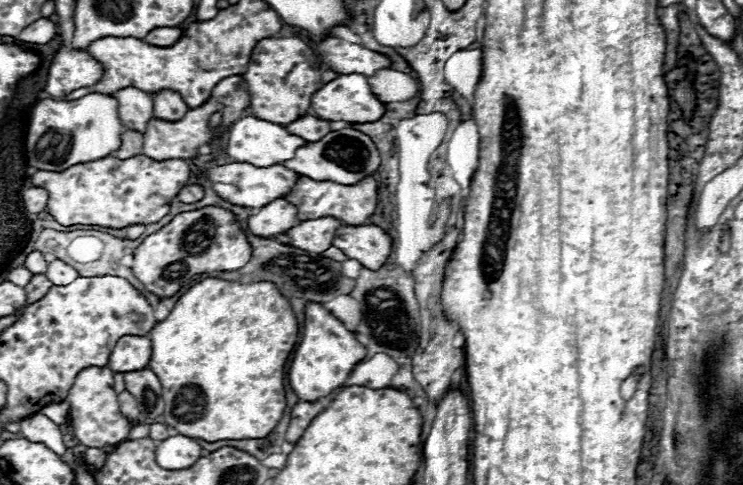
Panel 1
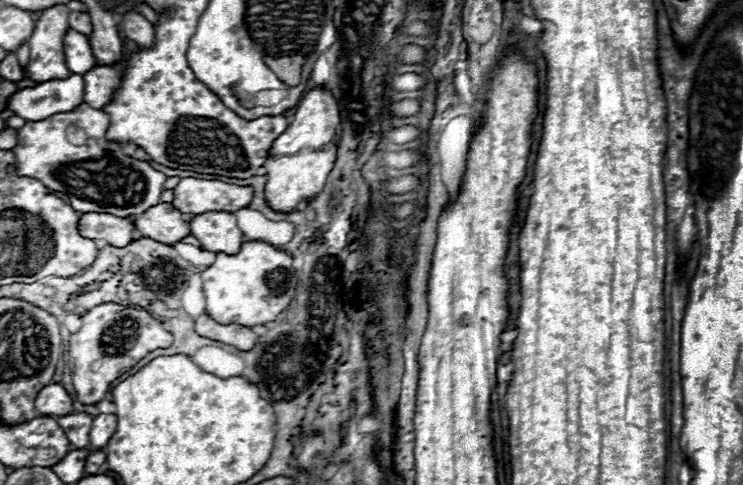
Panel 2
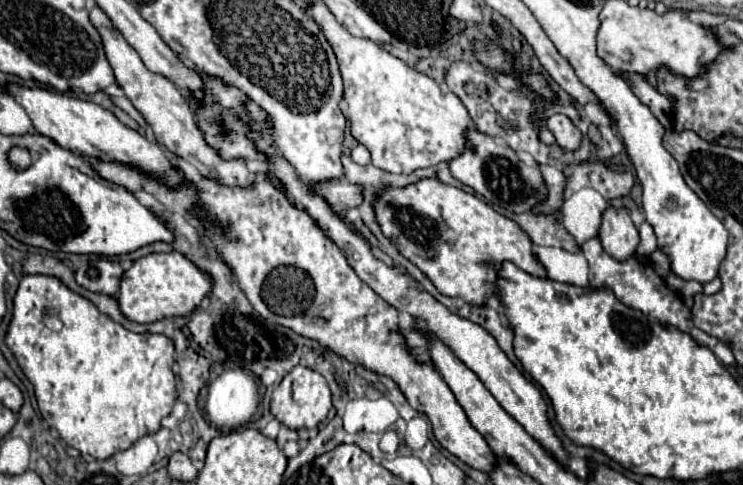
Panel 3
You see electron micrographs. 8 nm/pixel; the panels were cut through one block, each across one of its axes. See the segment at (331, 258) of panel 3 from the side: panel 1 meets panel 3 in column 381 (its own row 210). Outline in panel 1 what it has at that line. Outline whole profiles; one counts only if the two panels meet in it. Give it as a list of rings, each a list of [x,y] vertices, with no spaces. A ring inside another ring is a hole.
[[[300,176],[294,184],[294,188],[284,196],[286,202],[292,202],[298,206],[298,220],[304,222],[308,218],[324,218],[332,214],[332,218],[340,218],[342,222],[350,226],[360,226],[366,222],[366,218],[374,212],[376,208],[376,180],[372,176],[362,178],[356,184],[336,184],[336,182],[314,182],[312,178]]]

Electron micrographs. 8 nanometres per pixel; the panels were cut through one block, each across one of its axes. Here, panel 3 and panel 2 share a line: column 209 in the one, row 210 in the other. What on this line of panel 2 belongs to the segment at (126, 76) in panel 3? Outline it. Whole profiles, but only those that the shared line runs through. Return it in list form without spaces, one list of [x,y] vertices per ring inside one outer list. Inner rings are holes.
[[[156,204],[152,210],[146,210],[144,214],[134,214],[132,222],[136,222],[136,230],[144,238],[152,238],[164,244],[174,244],[180,242],[184,236],[190,234],[190,224],[178,212],[172,204]]]

